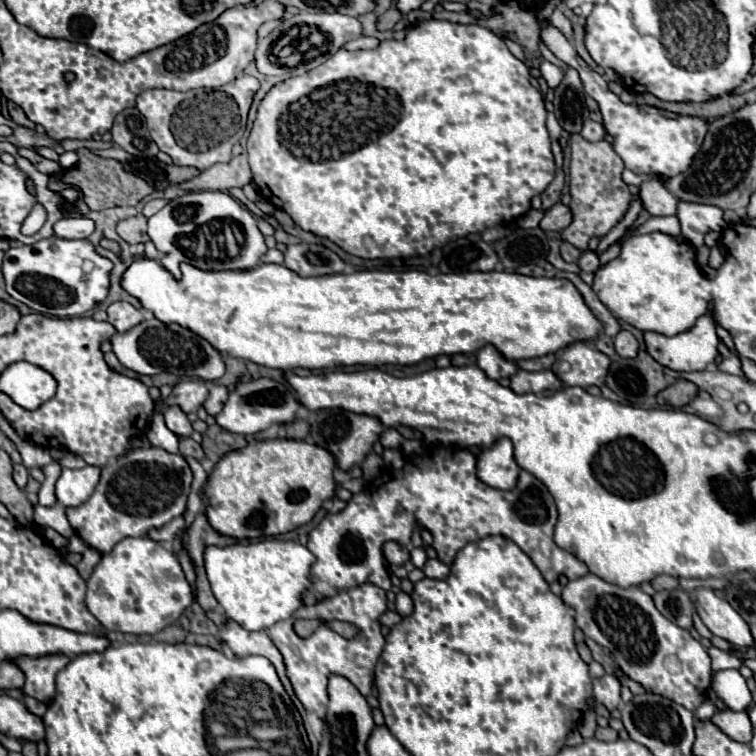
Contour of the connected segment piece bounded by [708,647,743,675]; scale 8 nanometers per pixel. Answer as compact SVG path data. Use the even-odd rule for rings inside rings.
M708 647L708 655L712 659L712 675L720 669L740 669L743 665L742 657L736 657L728 651L720 651L716 647Z

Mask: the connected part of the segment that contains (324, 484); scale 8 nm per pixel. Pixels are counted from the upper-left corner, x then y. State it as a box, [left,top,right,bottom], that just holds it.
[204,439,334,539]

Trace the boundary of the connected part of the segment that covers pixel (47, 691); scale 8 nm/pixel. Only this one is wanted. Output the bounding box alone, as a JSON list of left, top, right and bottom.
[16,655,68,705]

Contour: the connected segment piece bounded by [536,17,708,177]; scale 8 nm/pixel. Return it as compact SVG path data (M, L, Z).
M536 19L540 25L540 37L546 43L546 47L566 65L574 67L580 73L580 79L584 83L586 93L598 103L604 127L608 135L614 139L614 151L622 157L626 169L642 175L642 173L656 173L656 175L668 175L674 177L682 173L692 163L694 153L698 153L698 145L702 145L702 137L706 135L706 121L700 117L678 117L676 113L662 111L650 105L626 105L620 101L618 95L610 93L606 81L602 75L598 75L592 67L586 65L586 61L576 53L574 45L562 35L560 29L556 29L548 19Z

